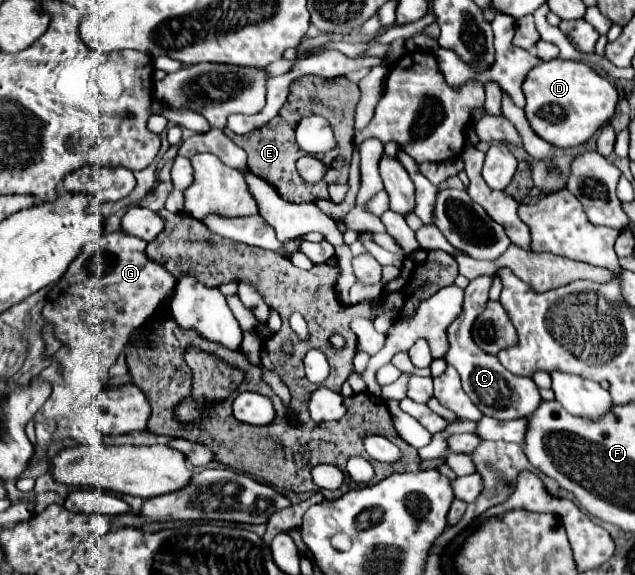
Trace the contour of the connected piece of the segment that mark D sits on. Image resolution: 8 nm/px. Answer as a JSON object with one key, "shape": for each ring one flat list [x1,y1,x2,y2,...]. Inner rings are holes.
{"shape":[[551,59,533,67,523,83,523,91,527,95,525,115,533,131,557,149,575,147,591,139,613,117,619,99,615,85,607,77,585,63,565,59]]}

